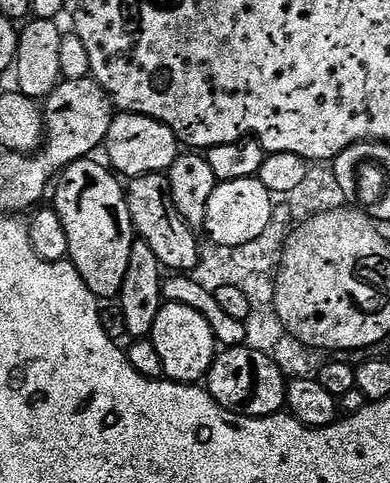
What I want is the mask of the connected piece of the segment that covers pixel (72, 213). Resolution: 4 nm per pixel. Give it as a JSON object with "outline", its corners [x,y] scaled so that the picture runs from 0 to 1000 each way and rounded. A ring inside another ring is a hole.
{"outline":[[[213,329],[159,352],[136,393],[141,400],[133,431],[154,445],[164,462],[164,478],[174,484],[179,522],[174,538],[190,547],[190,559],[205,569],[205,578],[215,578],[226,602],[236,602],[236,611],[254,619],[300,617],[318,594],[318,573],[328,569],[328,549],[338,536],[349,484],[338,445],[328,437],[315,377],[269,340],[262,344],[256,335],[241,331]]]}

